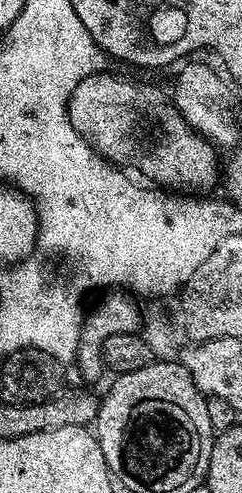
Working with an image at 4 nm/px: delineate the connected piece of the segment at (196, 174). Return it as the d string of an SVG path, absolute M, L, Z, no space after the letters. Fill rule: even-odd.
M100 71L85 77L72 91L69 98L69 120L79 134L88 141L89 147L102 159L117 167L131 167L139 171L143 176L155 182L159 187L170 185L170 190L187 194L191 197L205 197L212 194L216 185L219 185L219 169L215 165L216 148L203 138L194 128L190 127L187 120L178 112L172 103L170 94L157 85L143 85L141 87L115 75ZM141 115L155 115L161 123L164 132L163 141L150 148L135 136L137 129L135 123Z

